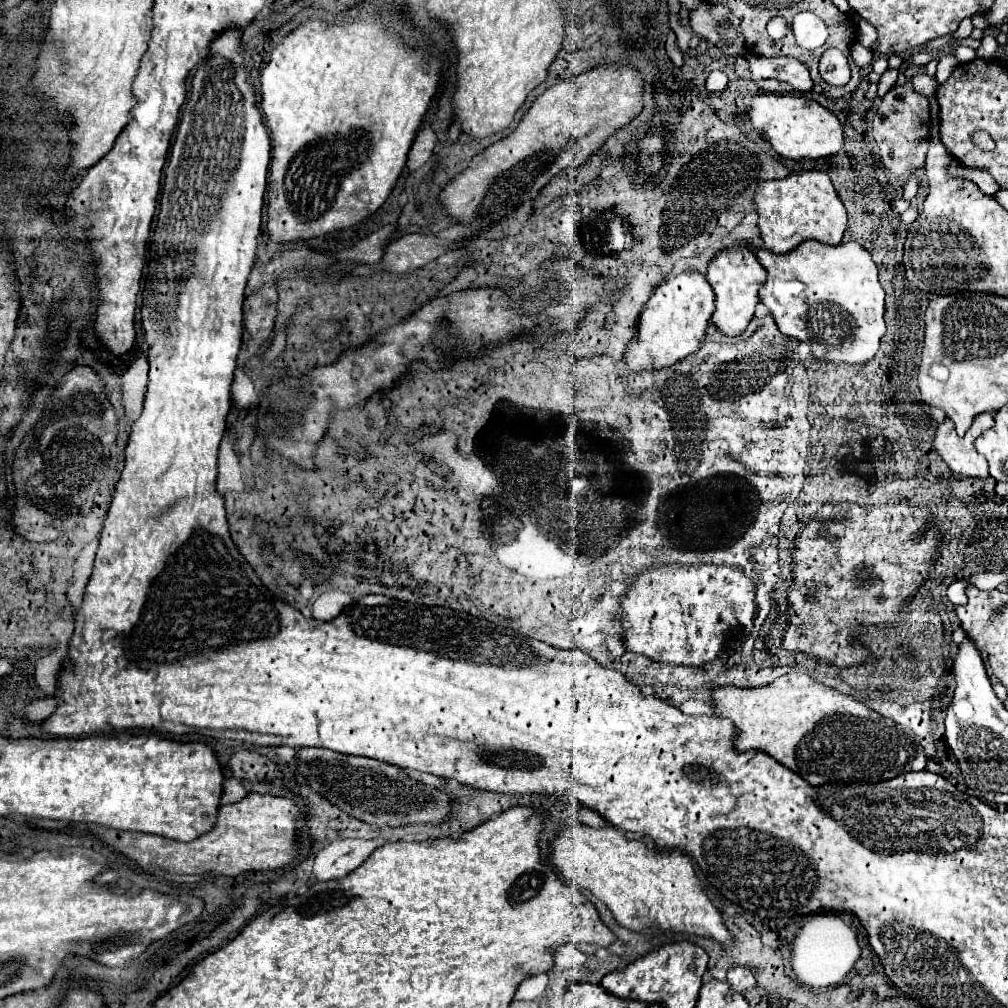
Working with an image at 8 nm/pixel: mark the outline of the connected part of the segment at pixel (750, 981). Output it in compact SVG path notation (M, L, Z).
M732 965L732 967L728 969L728 983L732 985L734 991L744 993L746 989L750 989L750 987L756 985L756 979L754 979L754 973L752 973L750 967Z

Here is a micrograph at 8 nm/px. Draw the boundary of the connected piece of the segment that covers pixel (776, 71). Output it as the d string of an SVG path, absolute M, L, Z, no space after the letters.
M750 55L750 73L754 79L778 79L790 83L796 91L810 91L814 81L810 79L808 67L794 57L764 57Z

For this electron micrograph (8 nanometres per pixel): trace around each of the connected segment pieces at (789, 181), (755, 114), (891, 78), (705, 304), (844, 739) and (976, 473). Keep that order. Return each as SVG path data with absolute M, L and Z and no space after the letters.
M822 171L790 173L784 179L762 181L754 195L758 211L758 229L764 247L772 253L788 253L798 243L814 239L828 245L838 245L846 229L846 209L838 199L838 193L830 177Z
M750 95L744 99L752 127L786 159L820 159L834 155L842 145L842 125L834 113L816 101L804 101L796 95Z
M888 69L888 71L880 77L880 83L878 83L878 97L886 95L886 91L894 85L896 79L898 79L898 71L896 71L896 69Z
M688 269L662 283L646 301L636 325L636 337L624 349L624 361L630 371L664 369L694 355L700 349L704 329L714 311L714 293L700 271Z
M788 673L788 675L782 675L778 677L776 681L772 681L770 685L764 685L764 687L752 687L752 689L738 689L738 687L718 687L714 693L714 707L716 707L716 715L718 717L728 717L738 729L740 729L740 735L736 737L736 747L740 751L746 751L746 749L762 749L766 751L768 755L772 755L776 761L780 761L782 765L786 765L788 769L792 769L794 773L798 773L800 777L804 777L810 785L822 785L822 783L878 783L882 779L892 779L892 777L898 777L902 773L910 773L910 771L924 771L926 769L926 751L924 747L916 741L916 735L912 731L908 731L906 727L894 723L892 719L888 717L882 717L880 713L872 711L868 705L864 705L862 701L854 699L852 695L846 695L846 693L840 693L816 679L812 679L810 675L806 673Z
M982 413L974 419L974 423L966 431L966 435L958 437L954 431L954 423L950 419L944 419L944 423L936 431L934 447L954 473L986 479L988 477L988 463L986 463L986 457L976 451L974 441L978 435L982 435L992 425L994 425L992 413Z

